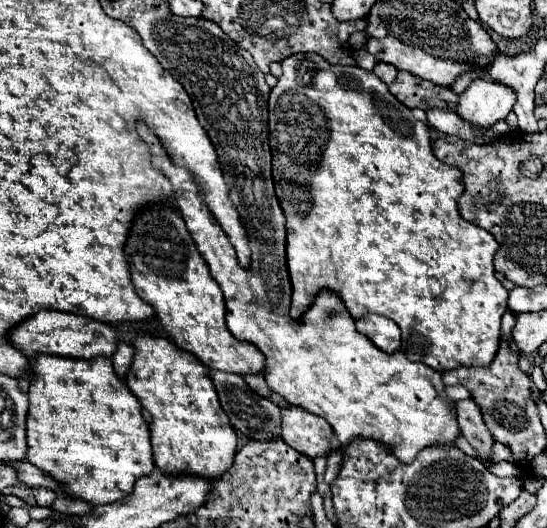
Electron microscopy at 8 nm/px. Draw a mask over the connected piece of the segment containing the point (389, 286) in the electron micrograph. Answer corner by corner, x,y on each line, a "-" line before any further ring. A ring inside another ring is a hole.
294,54
282,62
282,78
270,92
270,148
272,148
272,174
274,188
282,212
286,216
286,262
292,282
292,306
290,318
298,320
314,301
318,290
332,290
344,302
352,318
360,318
366,312
382,314
394,320
402,330
402,352
412,362
422,362
438,372
448,372
458,366
488,366
500,346
500,318
508,310
508,290
494,276
494,254
498,242
484,228
466,222
458,212
458,198
464,192
464,174
448,166
432,154
430,148
430,128
416,120
412,110
398,102
386,84
378,80
372,72
362,70
360,66
332,66
318,54
-
318,142
326,142
322,158
318,164

